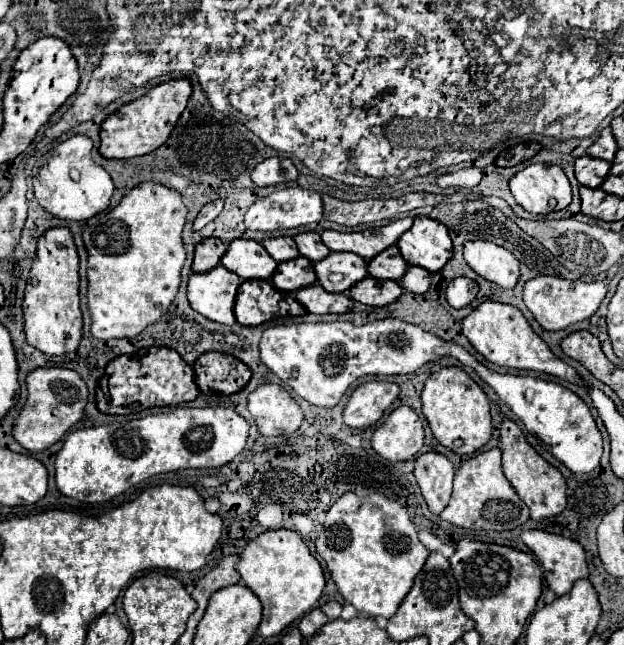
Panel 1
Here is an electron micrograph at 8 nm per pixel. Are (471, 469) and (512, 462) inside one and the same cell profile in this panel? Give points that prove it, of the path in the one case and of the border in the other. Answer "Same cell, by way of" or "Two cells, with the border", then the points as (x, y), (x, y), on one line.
Two cells, with the border (498, 447), (502, 453), (503, 473), (509, 480), (509, 483), (511, 483), (512, 488), (517, 492), (517, 495), (527, 504), (530, 518)

